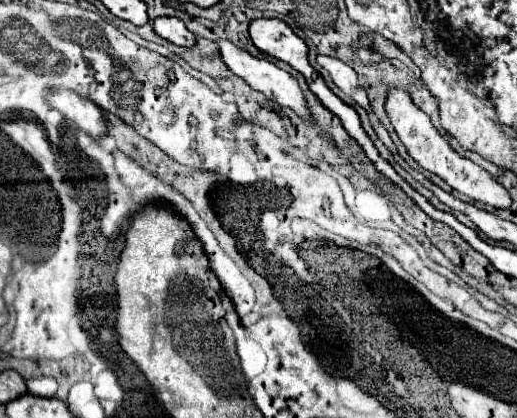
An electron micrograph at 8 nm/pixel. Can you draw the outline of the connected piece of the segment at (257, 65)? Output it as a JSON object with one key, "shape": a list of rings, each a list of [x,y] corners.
{"shape":[[[221,39],[221,41],[219,41],[219,53],[221,53],[223,63],[225,63],[235,75],[239,75],[241,79],[245,79],[251,89],[261,91],[265,97],[273,99],[273,101],[279,103],[279,105],[291,107],[299,117],[303,117],[305,121],[311,121],[311,123],[313,123],[311,113],[309,113],[309,109],[307,109],[307,105],[305,105],[305,97],[303,97],[303,93],[301,93],[301,89],[299,89],[299,83],[297,83],[297,79],[291,77],[287,71],[279,69],[277,65],[269,63],[267,59],[257,59],[257,57],[249,55],[245,49],[233,45],[233,43],[227,41],[227,39]]]}

